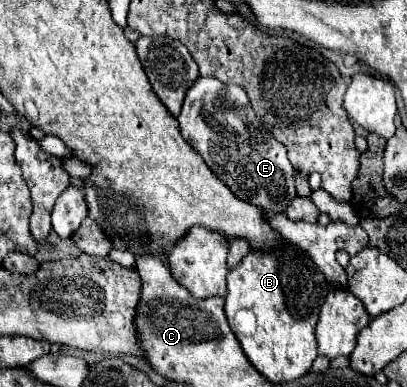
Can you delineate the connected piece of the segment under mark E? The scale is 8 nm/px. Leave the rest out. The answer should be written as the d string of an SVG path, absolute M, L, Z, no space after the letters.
M199 77L185 95L177 121L183 139L239 199L267 213L281 213L297 197L293 165L287 159L285 145L259 121L241 87L221 83L215 77Z

